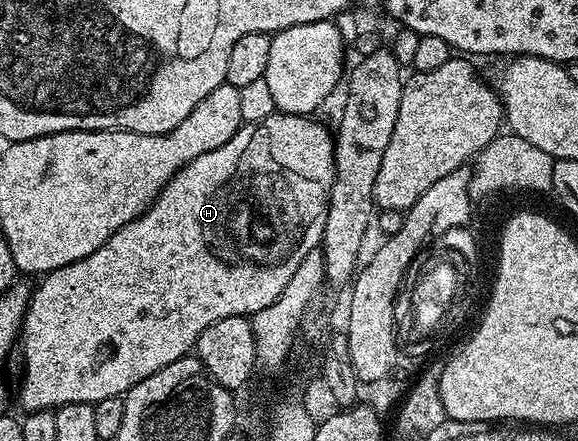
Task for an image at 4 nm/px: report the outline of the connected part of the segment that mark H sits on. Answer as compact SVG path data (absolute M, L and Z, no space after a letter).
M275 111L259 121L243 124L242 128L236 131L236 135L232 135L232 139L228 139L228 143L224 143L224 147L216 147L216 151L208 151L204 155L197 157L196 160L189 161L183 169L178 169L174 178L158 193L158 197L151 203L150 208L139 215L132 223L120 227L120 231L116 231L116 235L109 237L99 249L92 251L92 255L88 255L84 259L80 259L68 267L60 267L56 271L45 274L45 276L39 280L42 282L40 282L38 286L36 284L33 286L30 295L30 305L26 309L26 317L22 320L22 332L20 334L20 353L22 349L22 386L19 387L18 393L16 389L16 401L18 397L19 403L24 407L23 410L32 413L40 411L41 409L54 411L57 410L59 405L67 405L68 403L88 403L89 405L93 405L94 402L100 399L122 397L132 387L136 387L136 383L148 379L148 375L156 375L156 371L160 371L160 367L168 367L168 363L176 363L176 359L187 356L187 354L197 346L203 331L212 323L216 323L220 319L228 319L229 317L253 318L254 314L264 311L264 307L276 303L280 291L284 291L284 287L288 285L288 279L292 279L292 275L296 275L296 267L300 267L304 263L306 256L315 252L315 250L321 246L322 236L324 235L328 199L330 198L330 188L332 187L332 179L334 178L334 137L332 136L331 130L329 133L320 122L313 121L314 119L315 118L310 115L279 113Z

